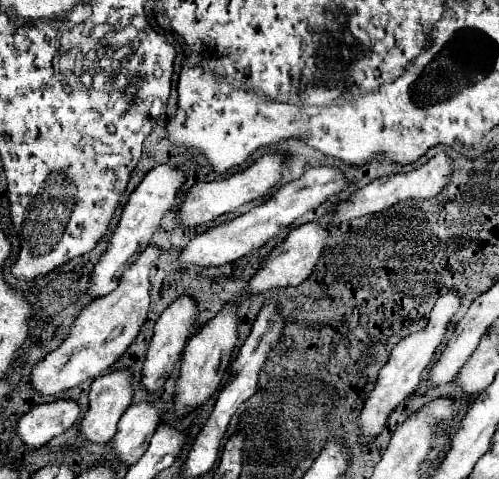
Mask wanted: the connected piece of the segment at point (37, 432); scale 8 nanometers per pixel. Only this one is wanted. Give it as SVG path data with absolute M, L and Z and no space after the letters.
M56 400L50 404L32 406L32 410L20 418L16 436L24 442L24 446L36 450L50 442L54 436L60 436L72 428L78 414L80 406L72 400Z

